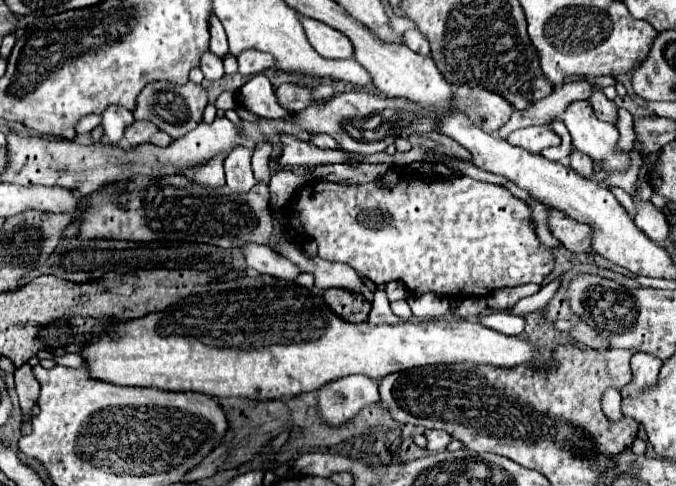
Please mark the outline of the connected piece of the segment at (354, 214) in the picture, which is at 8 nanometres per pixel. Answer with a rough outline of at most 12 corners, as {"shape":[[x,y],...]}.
{"shape":[[470,176],[314,180],[290,212],[376,286],[482,298],[554,268]]}

